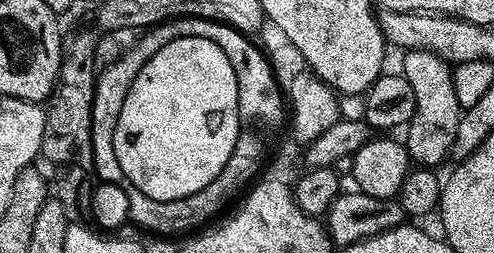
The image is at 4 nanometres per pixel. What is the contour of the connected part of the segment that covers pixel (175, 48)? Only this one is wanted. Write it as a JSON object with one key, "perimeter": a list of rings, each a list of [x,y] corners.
{"perimeter":[[[199,35],[187,36],[164,44],[155,56],[147,60],[134,83],[131,84],[123,108],[120,109],[119,124],[115,124],[115,157],[118,158],[127,179],[131,180],[144,195],[159,201],[179,200],[183,196],[191,196],[207,188],[207,184],[211,184],[211,180],[215,180],[215,176],[223,172],[223,164],[227,164],[227,160],[238,149],[237,137],[240,136],[241,130],[243,131],[243,123],[239,116],[239,88],[235,84],[235,68],[231,68],[231,60],[223,56],[223,48],[219,48],[219,44],[215,44],[212,38]]]}

